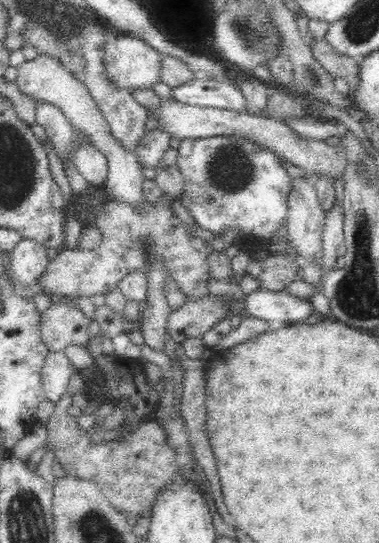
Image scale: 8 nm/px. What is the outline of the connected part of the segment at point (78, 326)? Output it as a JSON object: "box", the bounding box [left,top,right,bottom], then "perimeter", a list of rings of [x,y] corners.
{"box":[41,296,90,352],"perimeter":[[[74,296],[55,297],[54,303],[41,316],[41,339],[50,352],[89,342],[90,320],[76,306]]]}

